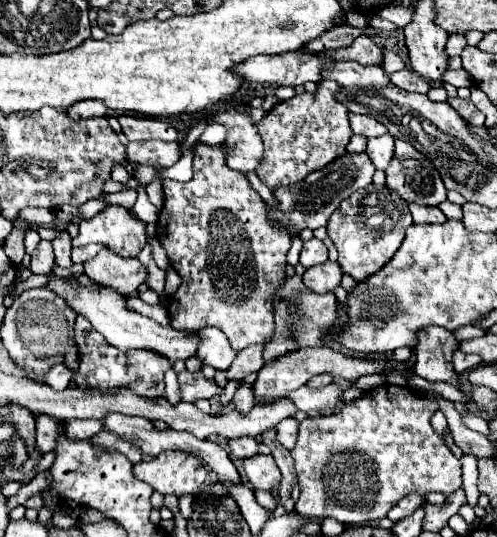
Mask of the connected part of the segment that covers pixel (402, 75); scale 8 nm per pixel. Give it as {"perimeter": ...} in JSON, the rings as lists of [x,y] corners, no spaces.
{"perimeter":[[[404,68],[400,72],[394,72],[394,74],[390,74],[390,80],[392,80],[392,84],[396,84],[398,88],[402,88],[406,92],[428,94],[428,90],[430,90],[430,84],[422,76],[418,76],[418,72],[414,72],[414,70]]]}

